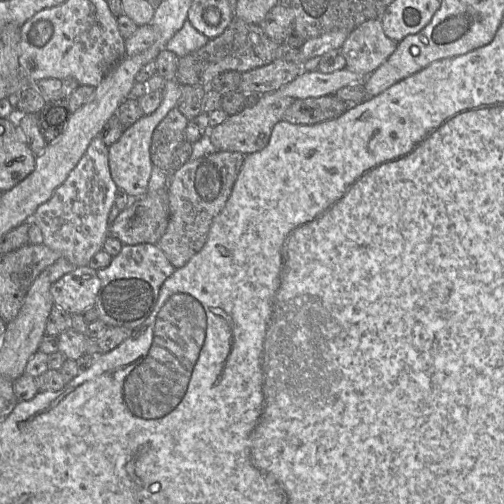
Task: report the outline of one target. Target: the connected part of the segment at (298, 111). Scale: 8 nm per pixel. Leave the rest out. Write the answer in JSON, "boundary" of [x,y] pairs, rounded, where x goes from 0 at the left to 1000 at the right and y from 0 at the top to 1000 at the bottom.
{"boundary":[[[663,188],[585,196],[565,220],[562,238],[589,248],[623,248],[675,232],[690,212]]]}

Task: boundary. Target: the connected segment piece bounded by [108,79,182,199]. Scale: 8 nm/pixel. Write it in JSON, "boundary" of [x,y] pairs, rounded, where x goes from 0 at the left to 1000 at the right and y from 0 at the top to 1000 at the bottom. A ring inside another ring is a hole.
{"boundary":[[[329,159],[321,177],[321,202],[298,228],[286,228],[264,248],[248,254],[238,274],[214,292],[216,333],[222,357],[236,375],[248,379],[262,395],[288,387],[302,343],[304,323],[298,310],[302,268],[313,246],[337,218],[351,212],[361,187],[361,171],[349,159]]]}

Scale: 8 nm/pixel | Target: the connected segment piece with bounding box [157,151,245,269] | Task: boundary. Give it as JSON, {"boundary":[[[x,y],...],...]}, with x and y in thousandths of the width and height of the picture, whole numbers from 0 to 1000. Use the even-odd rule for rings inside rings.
{"boundary":[[[429,300],[405,312],[373,317],[355,335],[335,343],[335,442],[313,490],[327,502],[347,534],[359,532],[389,506],[409,482],[427,431],[444,415],[482,329],[486,308],[474,302]]]}

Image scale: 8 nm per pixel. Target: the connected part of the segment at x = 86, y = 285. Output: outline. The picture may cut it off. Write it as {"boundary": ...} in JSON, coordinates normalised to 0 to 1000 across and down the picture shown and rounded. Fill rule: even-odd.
{"boundary":[[[167,528],[103,562],[99,577],[107,605],[143,627],[188,609],[198,565],[192,538]]]}

